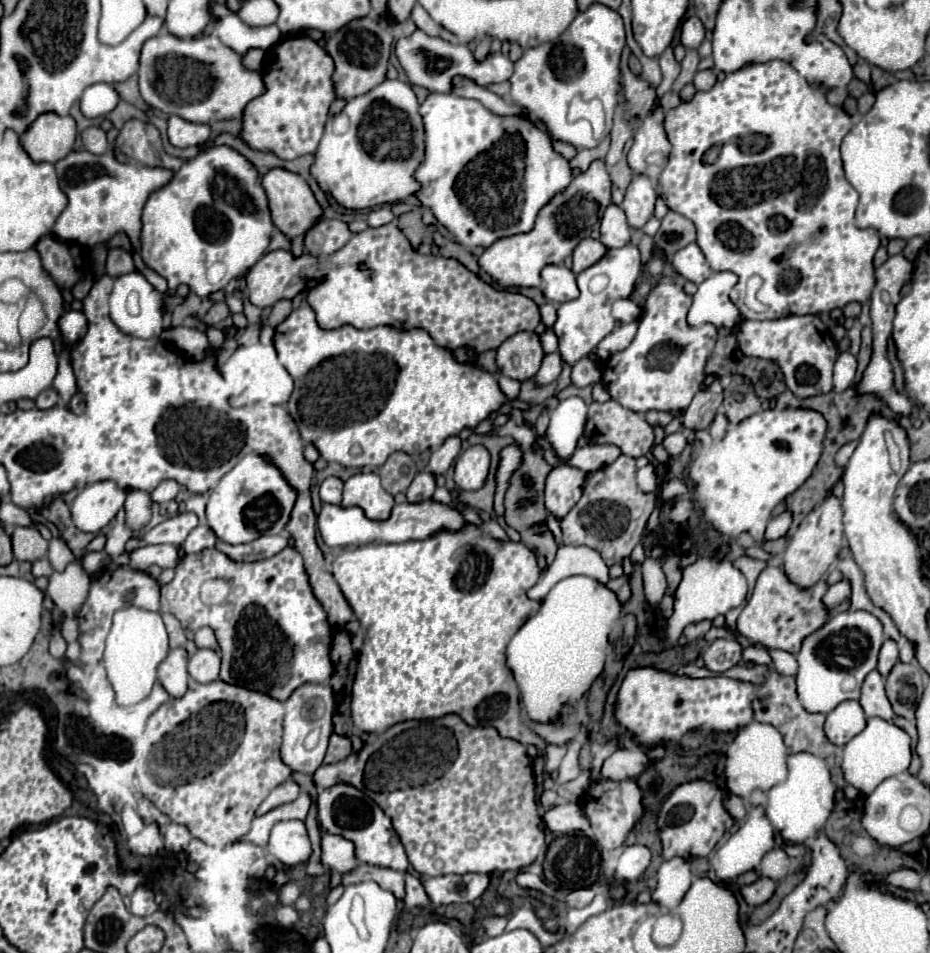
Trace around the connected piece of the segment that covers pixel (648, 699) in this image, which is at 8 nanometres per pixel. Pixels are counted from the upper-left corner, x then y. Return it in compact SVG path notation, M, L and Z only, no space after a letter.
M634 668L626 674L616 702L616 720L628 728L640 744L658 744L666 740L680 740L690 728L704 728L714 732L732 732L752 720L750 702L756 686L736 682L724 676L692 680L674 676L654 668Z

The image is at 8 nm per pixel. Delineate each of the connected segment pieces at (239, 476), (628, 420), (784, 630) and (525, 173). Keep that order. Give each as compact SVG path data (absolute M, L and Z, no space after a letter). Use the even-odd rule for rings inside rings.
M248 454L244 456L214 488L206 504L208 526L216 532L222 542L244 544L260 538L262 534L280 534L290 522L290 512L296 504L298 492L286 482L280 468L270 462L268 456ZM248 486L250 494L244 494L242 488Z
M616 400L606 402L592 402L588 408L588 424L586 424L586 438L590 444L616 444L622 454L626 456L644 456L654 446L654 430L644 420L642 414L636 414L628 408L622 408Z
M768 566L760 572L754 592L738 616L738 632L762 648L780 648L790 654L798 654L802 640L818 630L826 620L826 606L822 604L822 596L826 592L826 582L818 582L812 588L798 588L792 584L782 568Z
M432 92L426 98L426 102L420 106L420 114L422 114L424 128L426 128L426 154L424 154L424 162L420 164L418 172L414 174L416 180L422 186L416 196L422 202L422 208L430 208L434 212L434 216L436 216L436 220L440 224L444 224L454 234L454 238L462 246L466 246L466 248L472 248L472 246L484 246L484 248L488 248L498 238L504 238L504 236L510 236L510 234L518 234L518 232L530 232L530 228L534 226L534 218L536 218L538 210L542 208L542 204L546 204L546 200L550 200L550 196L554 196L554 192L566 188L566 184L570 184L570 180L572 180L572 168L570 168L568 160L564 160L562 156L558 156L552 150L550 136L546 132L538 130L534 126L534 122L530 122L526 118L518 118L518 116L496 116L496 114L488 112L478 100L468 100L468 98L460 98L460 96L454 96L454 94L440 94L440 92Z

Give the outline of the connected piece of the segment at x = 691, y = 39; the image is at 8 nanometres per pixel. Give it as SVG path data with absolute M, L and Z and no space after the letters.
M696 16L686 18L680 26L680 32L682 32L680 40L682 40L684 48L698 48L700 42L704 40L704 26Z

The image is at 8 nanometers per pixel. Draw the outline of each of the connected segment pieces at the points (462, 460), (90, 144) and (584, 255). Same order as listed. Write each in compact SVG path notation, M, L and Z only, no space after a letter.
M470 446L458 456L454 468L454 482L462 490L478 490L488 474L490 454L484 446Z
M86 128L82 134L82 142L84 142L84 148L88 152L94 152L94 154L104 154L108 150L108 142L106 142L106 132L102 128Z
M582 240L582 244L578 244L578 248L574 250L574 266L572 272L580 274L586 268L598 264L602 260L602 256L606 256L608 248L604 244L600 244L600 240Z

